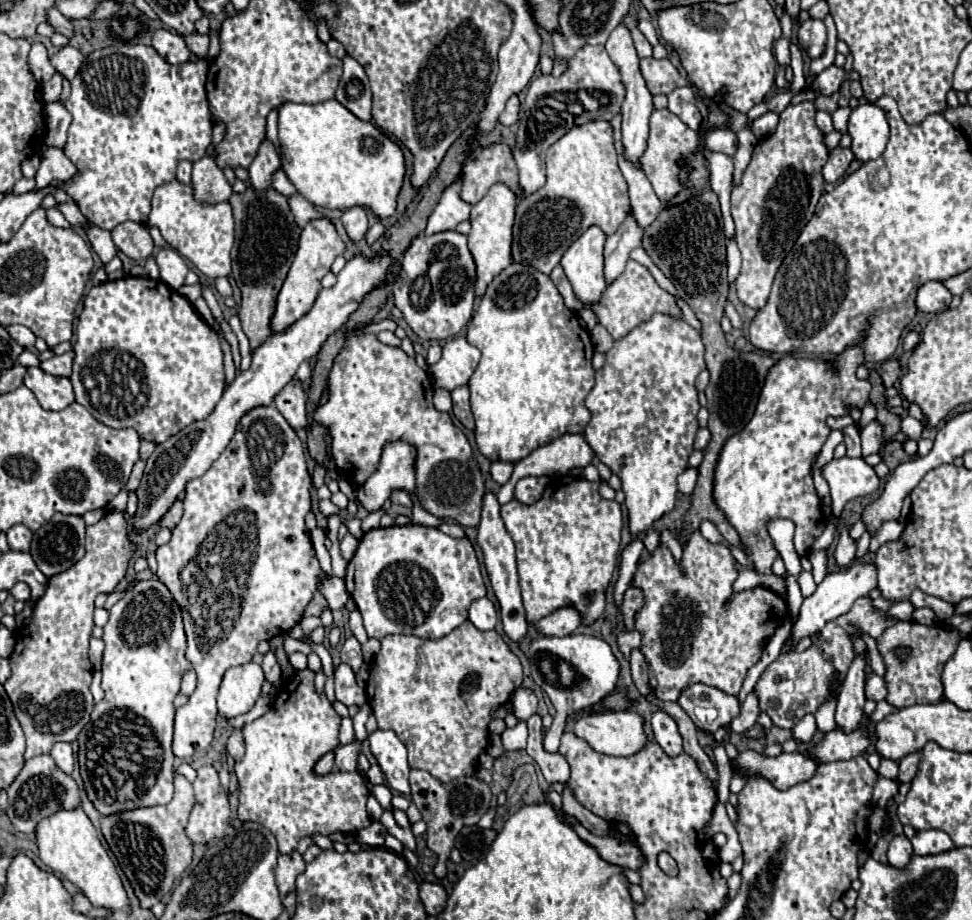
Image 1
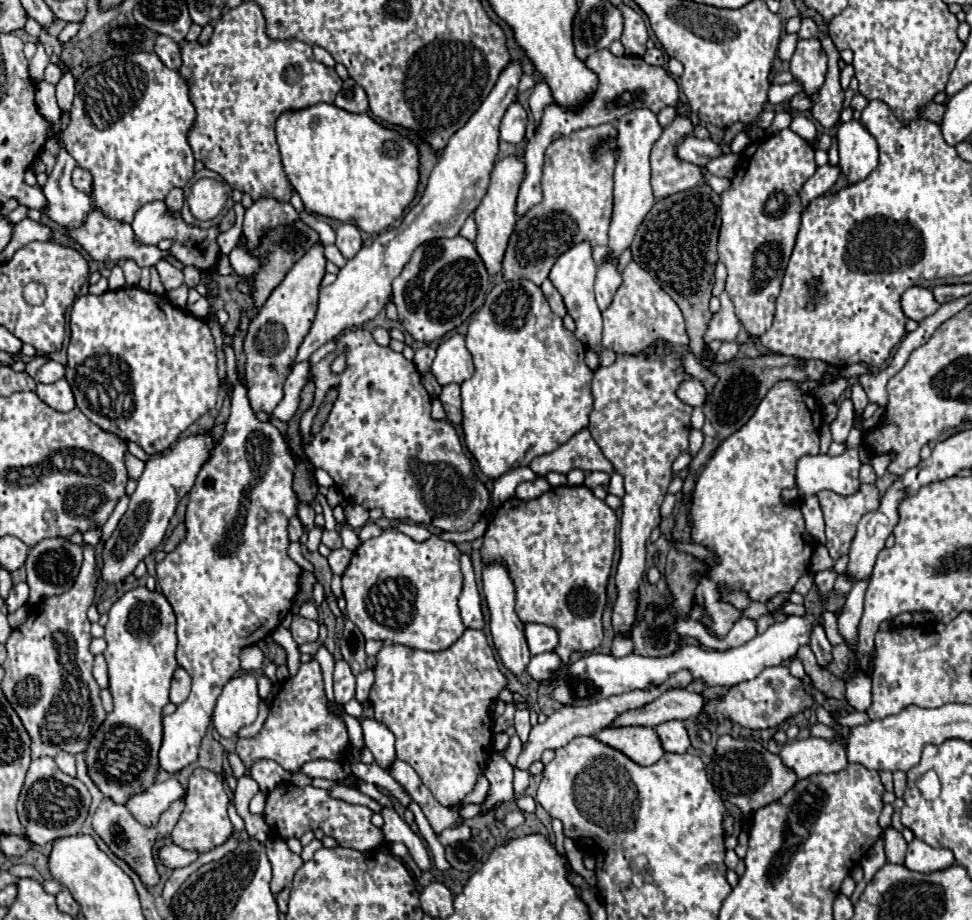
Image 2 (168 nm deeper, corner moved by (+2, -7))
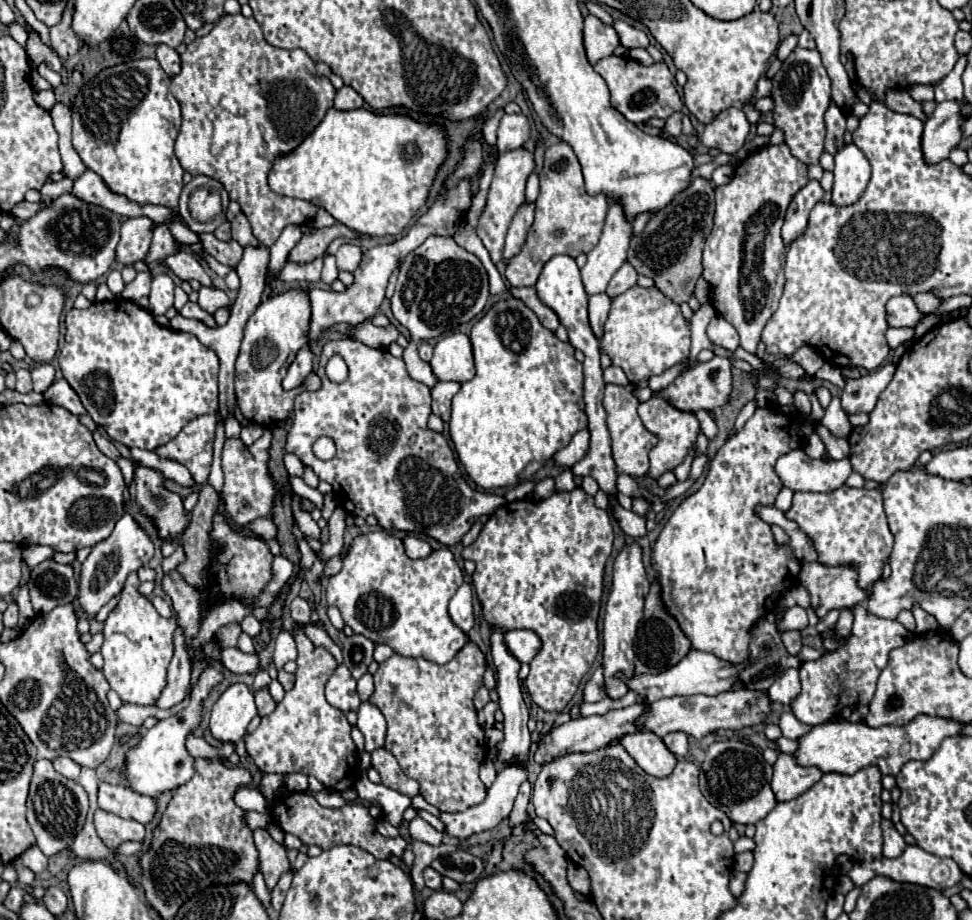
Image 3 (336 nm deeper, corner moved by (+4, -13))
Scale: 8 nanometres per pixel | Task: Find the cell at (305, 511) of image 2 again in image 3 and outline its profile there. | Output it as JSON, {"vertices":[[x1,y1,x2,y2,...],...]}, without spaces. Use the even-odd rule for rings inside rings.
{"vertices":[[304,539,298,543,298,547,300,547,300,553,302,553,302,567,308,571,312,567,312,563,316,561,316,555,312,553,312,549,308,547,308,543]]}

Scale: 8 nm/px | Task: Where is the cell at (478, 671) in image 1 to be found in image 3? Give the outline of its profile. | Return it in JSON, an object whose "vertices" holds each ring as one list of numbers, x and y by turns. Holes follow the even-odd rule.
{"vertices":[[468,641,450,663,438,665,426,659,392,655,374,673,376,689,370,703,382,711,388,723,384,749,396,757,408,777,420,781,420,795,446,813,466,811,486,797,478,769,488,747,472,705,484,669,486,657,476,643]]}

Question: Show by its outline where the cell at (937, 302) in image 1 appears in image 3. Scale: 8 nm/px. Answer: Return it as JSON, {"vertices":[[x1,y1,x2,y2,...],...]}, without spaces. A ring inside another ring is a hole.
{"vertices":[[898,295,886,303,886,323,890,327,916,327,922,319,922,313,914,305,912,297]]}

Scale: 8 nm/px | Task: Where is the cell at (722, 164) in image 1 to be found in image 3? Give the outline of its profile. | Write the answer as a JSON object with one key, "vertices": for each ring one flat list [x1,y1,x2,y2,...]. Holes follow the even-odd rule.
{"vertices":[[722,165,712,173,712,183,714,185,726,185,734,175,734,169,730,165]]}

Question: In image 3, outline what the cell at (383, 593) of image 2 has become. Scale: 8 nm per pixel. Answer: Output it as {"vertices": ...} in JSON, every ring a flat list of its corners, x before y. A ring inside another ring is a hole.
{"vertices":[[372,531,350,543,342,555,342,569,330,577,326,599,328,605,340,609,354,633,390,645,398,655,424,657,444,665,466,643,466,633,448,615,448,603,462,583,462,569,448,549,436,549,426,559,410,559,398,537]]}

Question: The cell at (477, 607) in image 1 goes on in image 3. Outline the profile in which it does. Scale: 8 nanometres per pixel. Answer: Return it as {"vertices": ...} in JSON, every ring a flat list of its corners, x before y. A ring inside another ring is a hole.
{"vertices":[[464,583,456,595,450,599,450,607,448,607,450,619,456,627,460,627,464,633,468,633,474,625,474,613,472,613,472,587,468,583]]}

